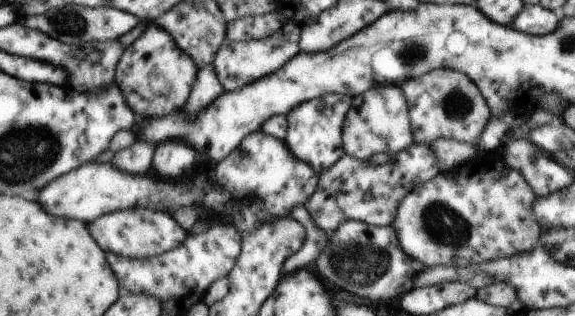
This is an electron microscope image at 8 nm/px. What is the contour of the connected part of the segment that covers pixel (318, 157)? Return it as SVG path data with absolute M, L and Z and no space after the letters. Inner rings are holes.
M325 94L296 105L286 114L288 128L283 140L287 149L295 159L306 163L313 173L320 174L323 170L331 168L343 156L339 131L349 105L351 105L351 97L345 94Z

